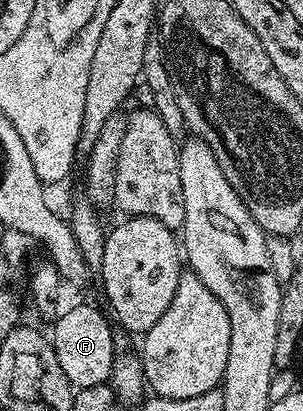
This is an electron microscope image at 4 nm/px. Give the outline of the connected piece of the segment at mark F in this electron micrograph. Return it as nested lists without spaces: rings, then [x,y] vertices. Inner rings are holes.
[[[75,306],[72,310],[66,310],[64,309],[53,322],[53,345],[62,371],[68,376],[72,386],[80,390],[107,382],[111,376],[115,355],[113,326],[108,315],[103,315],[95,306]]]

